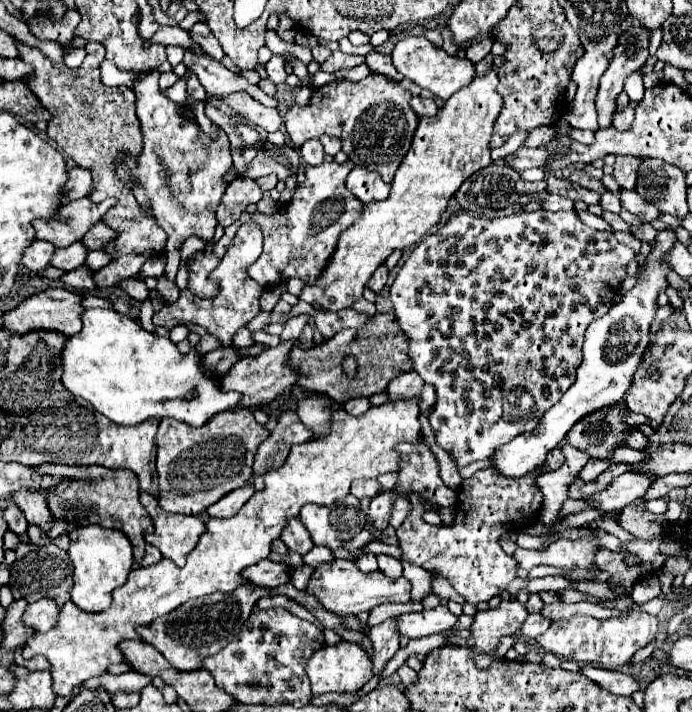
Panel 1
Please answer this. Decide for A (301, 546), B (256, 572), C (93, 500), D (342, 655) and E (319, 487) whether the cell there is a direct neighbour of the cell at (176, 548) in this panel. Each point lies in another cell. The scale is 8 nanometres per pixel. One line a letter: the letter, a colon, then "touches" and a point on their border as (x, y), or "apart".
A: apart
B: apart
C: touches (149, 517)
D: apart
E: touches (189, 554)

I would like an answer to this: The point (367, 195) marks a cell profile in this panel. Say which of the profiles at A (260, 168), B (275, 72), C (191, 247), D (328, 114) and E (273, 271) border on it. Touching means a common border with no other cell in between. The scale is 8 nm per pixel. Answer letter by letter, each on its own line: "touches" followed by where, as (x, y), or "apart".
A: apart
B: apart
C: apart
D: touches (373, 171)
E: touches (349, 189)

